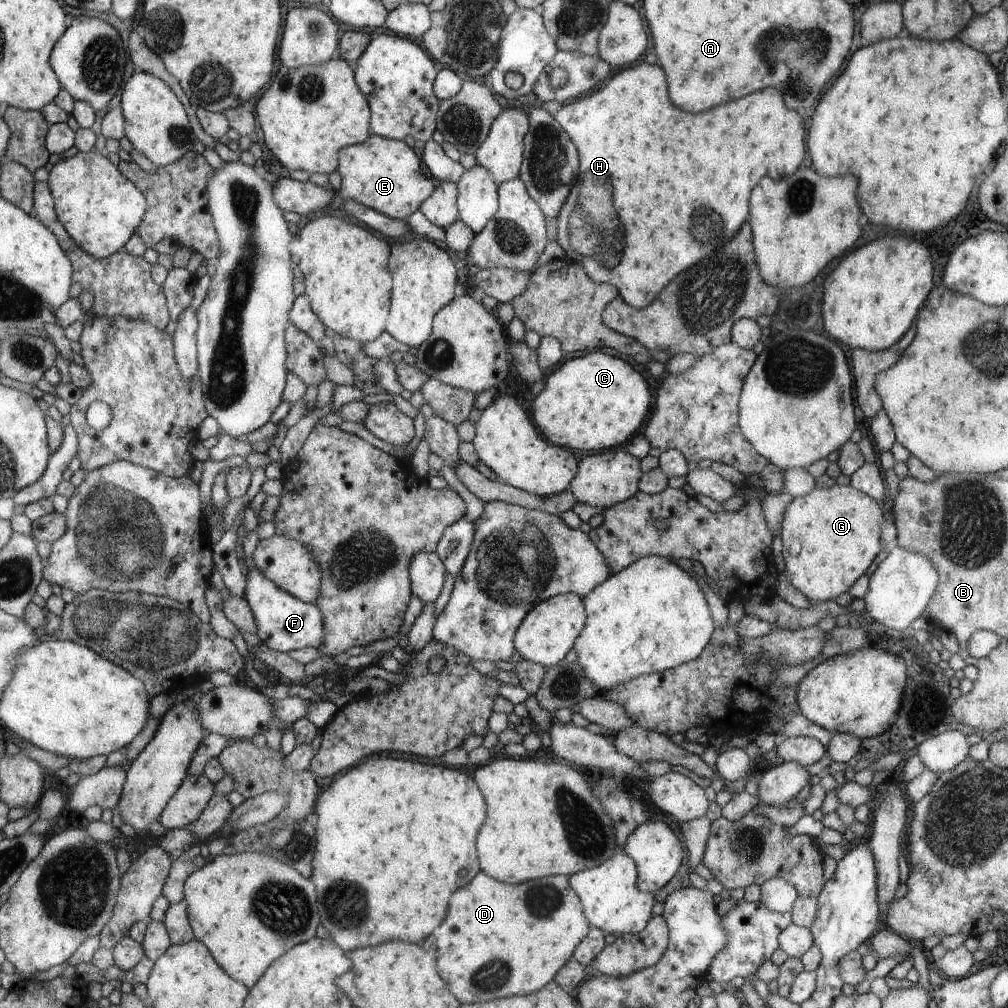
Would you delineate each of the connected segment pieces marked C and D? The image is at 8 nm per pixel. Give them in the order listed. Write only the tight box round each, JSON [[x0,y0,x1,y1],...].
[[531,351,652,452],[430,872,592,1006]]

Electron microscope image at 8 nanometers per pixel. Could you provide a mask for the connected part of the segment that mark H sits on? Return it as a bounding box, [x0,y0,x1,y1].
[554,62,808,309]

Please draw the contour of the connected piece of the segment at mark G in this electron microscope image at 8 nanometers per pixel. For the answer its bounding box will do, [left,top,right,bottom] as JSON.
[781,485,880,602]

